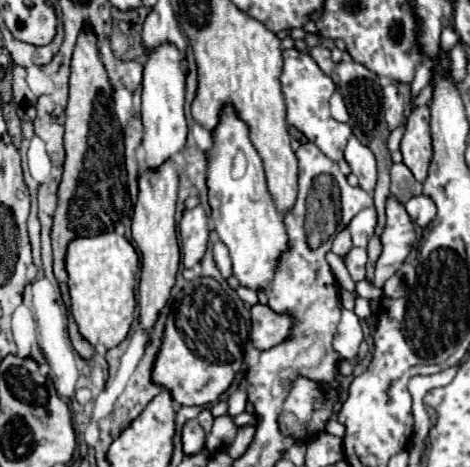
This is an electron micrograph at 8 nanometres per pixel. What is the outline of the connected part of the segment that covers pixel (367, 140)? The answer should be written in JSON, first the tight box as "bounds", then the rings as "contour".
{"bounds":[337,60,393,284],"contour":[[[343,60],[337,64],[337,76],[339,76],[339,92],[345,100],[345,106],[349,110],[349,124],[353,128],[353,134],[375,154],[377,158],[377,172],[379,172],[379,178],[377,178],[377,186],[375,186],[375,210],[377,210],[377,226],[375,226],[375,236],[369,240],[369,246],[367,246],[367,252],[369,252],[369,260],[367,260],[367,276],[365,280],[371,284],[373,282],[373,268],[375,268],[375,262],[379,258],[379,250],[381,250],[381,242],[379,242],[379,230],[383,230],[383,222],[385,222],[385,200],[387,200],[387,194],[389,194],[389,170],[393,166],[391,162],[391,156],[389,156],[389,150],[387,150],[387,136],[389,136],[389,128],[387,128],[387,122],[383,118],[383,106],[381,106],[381,100],[383,100],[383,92],[381,92],[381,84],[379,84],[379,76],[371,70],[367,70],[363,64],[357,64],[353,60]]]}

